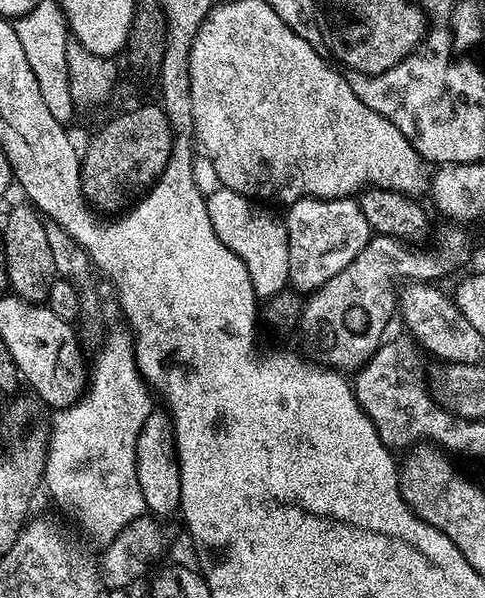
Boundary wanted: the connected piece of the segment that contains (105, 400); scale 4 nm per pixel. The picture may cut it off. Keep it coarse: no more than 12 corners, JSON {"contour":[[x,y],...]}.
{"contour":[[107,335],[51,416],[46,490],[101,547],[146,511],[136,451],[154,399]]}

